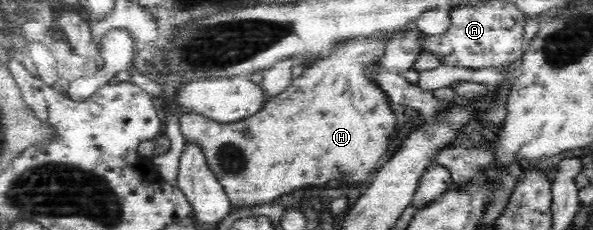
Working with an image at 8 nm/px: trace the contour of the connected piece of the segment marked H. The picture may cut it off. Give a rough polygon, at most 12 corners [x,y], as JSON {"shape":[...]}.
{"shape":[[347,37],[245,120],[179,114],[233,209],[365,181],[397,124]]}

